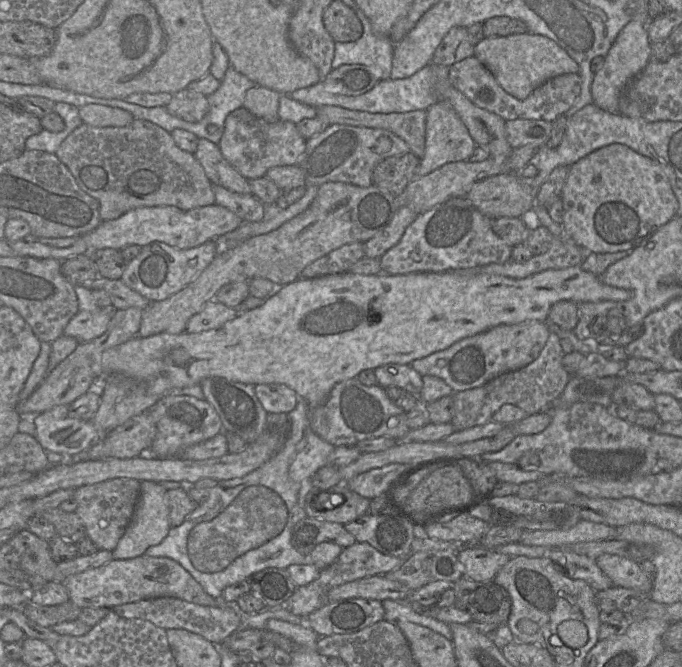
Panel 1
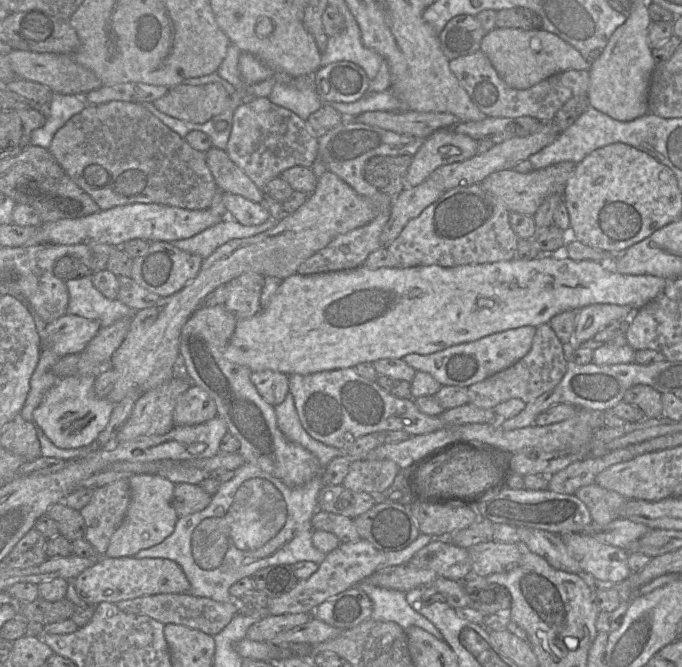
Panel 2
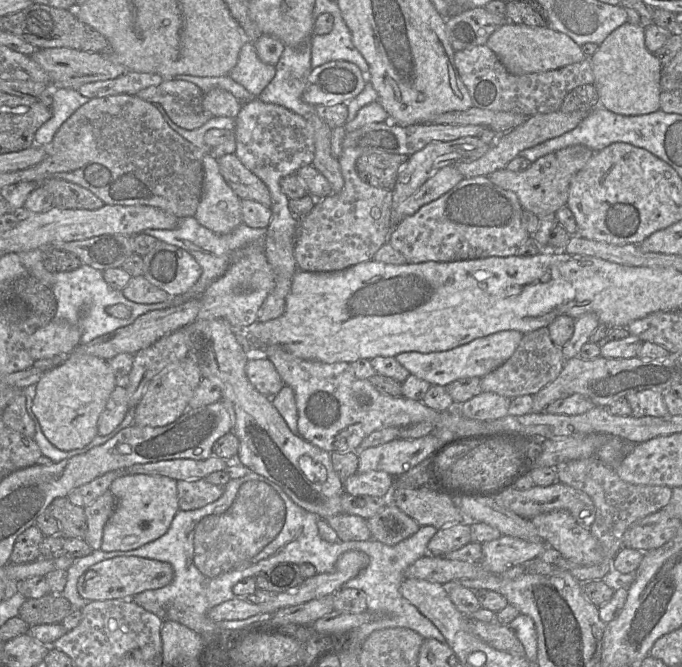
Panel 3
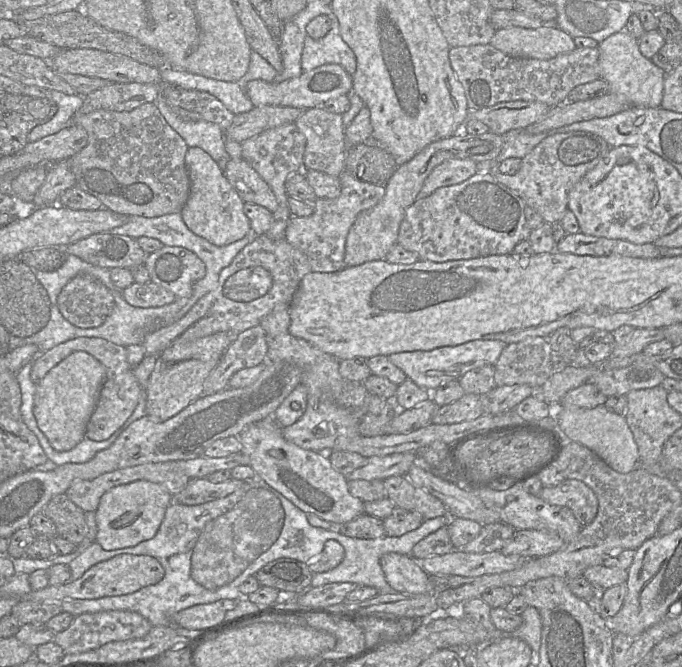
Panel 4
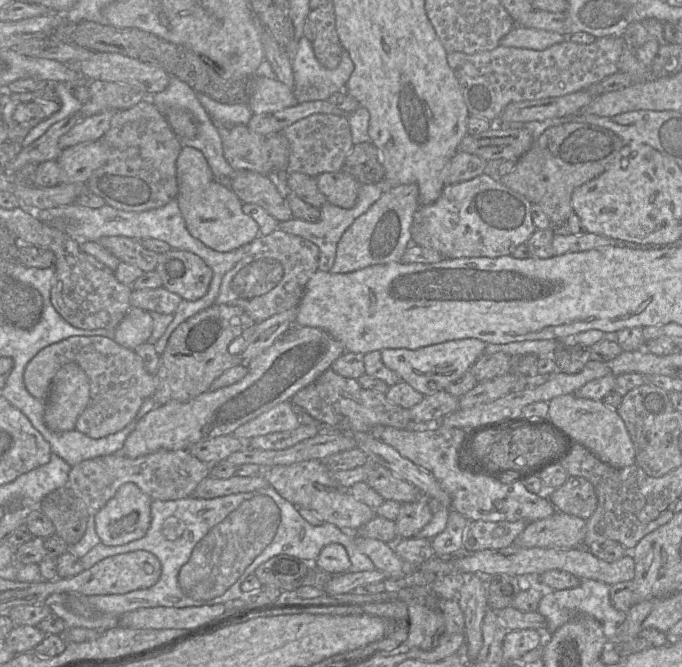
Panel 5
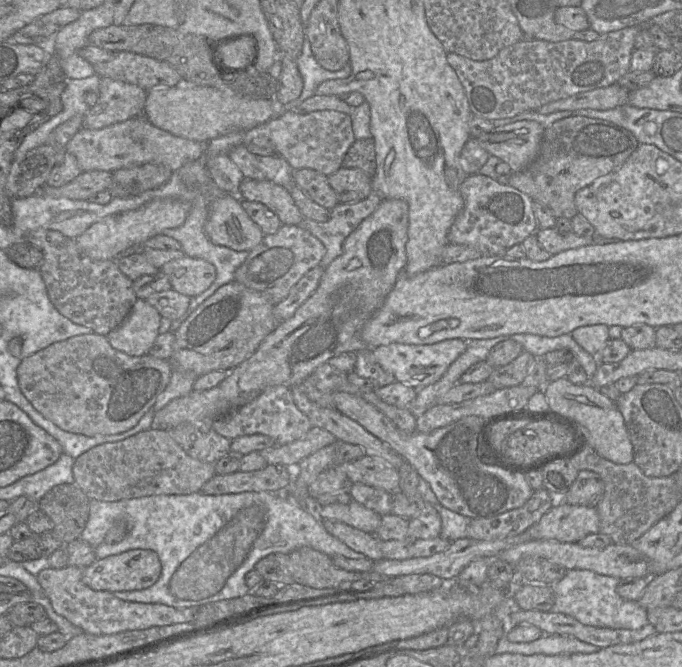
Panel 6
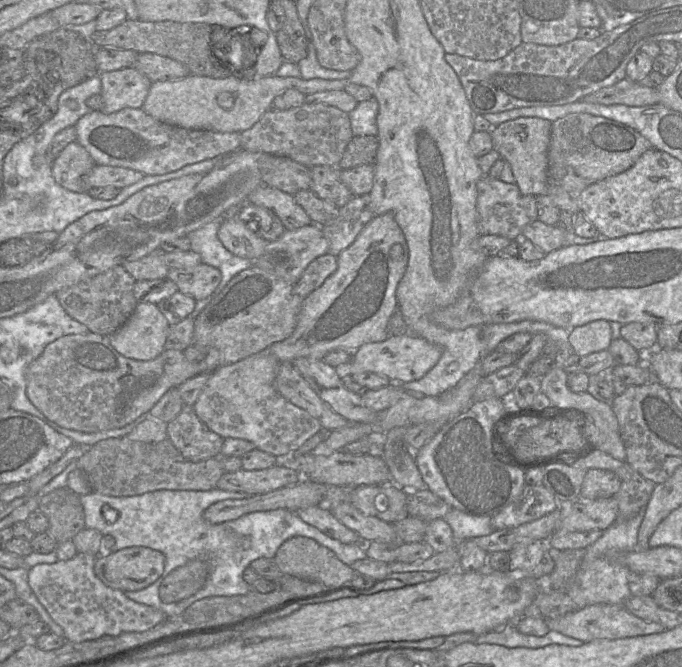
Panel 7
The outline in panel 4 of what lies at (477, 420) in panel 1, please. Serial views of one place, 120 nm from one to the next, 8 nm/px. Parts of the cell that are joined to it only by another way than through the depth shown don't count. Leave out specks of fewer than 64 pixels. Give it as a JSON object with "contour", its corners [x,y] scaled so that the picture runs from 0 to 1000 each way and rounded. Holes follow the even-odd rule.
{"contour":[[[799,505],[745,516],[724,547],[729,579],[770,576],[792,582],[809,562],[808,519]]]}

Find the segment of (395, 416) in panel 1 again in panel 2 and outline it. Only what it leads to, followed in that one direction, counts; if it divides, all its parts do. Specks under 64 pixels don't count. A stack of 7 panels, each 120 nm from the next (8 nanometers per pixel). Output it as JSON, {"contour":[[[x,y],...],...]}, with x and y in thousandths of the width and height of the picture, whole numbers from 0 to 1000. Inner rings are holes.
{"contour":[[[519,552],[424,562],[424,589],[431,597],[447,646],[462,660],[499,675],[544,649],[594,646],[603,654],[611,654],[658,640],[642,624],[619,619],[609,598],[575,594],[551,571],[526,564]]]}

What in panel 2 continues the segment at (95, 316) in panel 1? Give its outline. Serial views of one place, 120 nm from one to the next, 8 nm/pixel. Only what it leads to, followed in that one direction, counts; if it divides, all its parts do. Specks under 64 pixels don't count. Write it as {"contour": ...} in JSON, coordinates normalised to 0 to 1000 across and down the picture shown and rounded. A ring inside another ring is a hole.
{"contour":[[[95,471],[66,490],[66,520],[85,534],[116,531],[145,498],[144,481],[109,471]]]}

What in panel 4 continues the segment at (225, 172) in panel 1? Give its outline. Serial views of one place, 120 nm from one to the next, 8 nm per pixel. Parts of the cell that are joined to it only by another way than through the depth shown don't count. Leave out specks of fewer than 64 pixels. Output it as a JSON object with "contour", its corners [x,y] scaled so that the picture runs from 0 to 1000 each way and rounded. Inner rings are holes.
{"contour":[[[356,237],[336,238],[328,262],[358,304],[371,304],[403,318],[408,304],[397,280]]]}

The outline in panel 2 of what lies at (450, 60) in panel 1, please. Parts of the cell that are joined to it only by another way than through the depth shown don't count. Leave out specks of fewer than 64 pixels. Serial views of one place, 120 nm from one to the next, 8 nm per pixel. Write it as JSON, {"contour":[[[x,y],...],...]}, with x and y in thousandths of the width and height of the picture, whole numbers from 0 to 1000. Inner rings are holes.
{"contour":[[[673,22],[654,36],[644,60],[651,82],[663,90],[702,76],[710,52],[711,46],[696,24]]]}

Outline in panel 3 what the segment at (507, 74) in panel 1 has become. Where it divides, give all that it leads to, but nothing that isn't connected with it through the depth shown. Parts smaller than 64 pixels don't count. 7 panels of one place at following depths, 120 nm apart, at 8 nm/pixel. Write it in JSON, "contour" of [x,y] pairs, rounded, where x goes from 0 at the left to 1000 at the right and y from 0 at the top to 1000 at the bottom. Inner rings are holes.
{"contour":[[[742,33],[723,48],[711,64],[739,100],[754,112],[799,108],[855,91],[859,84],[852,70],[833,52],[808,40],[780,40]]]}

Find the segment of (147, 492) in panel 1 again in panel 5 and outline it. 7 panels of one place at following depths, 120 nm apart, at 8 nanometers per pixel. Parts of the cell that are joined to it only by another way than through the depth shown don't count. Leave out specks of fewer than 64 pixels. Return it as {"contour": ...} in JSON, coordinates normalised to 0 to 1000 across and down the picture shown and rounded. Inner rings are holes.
{"contour":[[[199,726],[179,727],[155,757],[139,769],[139,793],[152,817],[172,819],[205,808],[221,786],[223,748]]]}

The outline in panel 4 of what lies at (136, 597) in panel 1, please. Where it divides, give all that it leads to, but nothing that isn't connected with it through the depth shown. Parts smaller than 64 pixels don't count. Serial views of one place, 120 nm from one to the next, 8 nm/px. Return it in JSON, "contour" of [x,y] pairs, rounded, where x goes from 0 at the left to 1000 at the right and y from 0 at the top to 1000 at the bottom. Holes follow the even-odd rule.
{"contour":[[[176,831],[132,850],[117,867],[91,877],[70,877],[59,885],[47,885],[37,898],[50,903],[82,904],[95,897],[144,898],[176,894],[235,873],[242,862],[236,844],[224,834]]]}

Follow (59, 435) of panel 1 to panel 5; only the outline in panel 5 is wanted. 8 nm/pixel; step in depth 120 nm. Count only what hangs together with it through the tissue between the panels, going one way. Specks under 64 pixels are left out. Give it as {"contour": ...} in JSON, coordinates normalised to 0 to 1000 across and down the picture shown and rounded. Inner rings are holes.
{"contour":[[[107,543],[92,547],[76,570],[66,603],[66,637],[85,648],[110,645],[130,594],[132,576],[123,555]]]}

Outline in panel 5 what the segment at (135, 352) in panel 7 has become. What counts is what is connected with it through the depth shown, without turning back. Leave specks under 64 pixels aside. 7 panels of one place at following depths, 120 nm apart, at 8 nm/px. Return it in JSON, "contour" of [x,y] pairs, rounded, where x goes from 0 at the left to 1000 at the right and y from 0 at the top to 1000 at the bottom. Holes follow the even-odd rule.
{"contour":[[[192,460],[169,492],[166,510],[179,520],[196,525],[216,513],[224,495],[218,468]]]}

